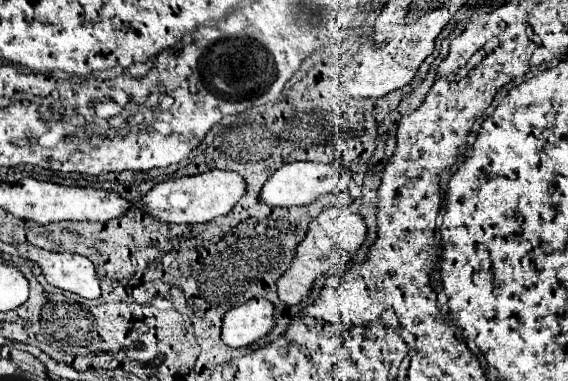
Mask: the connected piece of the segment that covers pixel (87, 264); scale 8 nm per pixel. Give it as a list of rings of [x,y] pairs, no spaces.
[[[28,243],[16,246],[20,253],[17,256],[34,260],[42,268],[42,274],[48,280],[48,284],[90,300],[100,296],[100,286],[96,280],[94,266],[86,256],[68,254],[68,252],[62,252],[62,254],[48,252],[48,250],[30,246]]]

